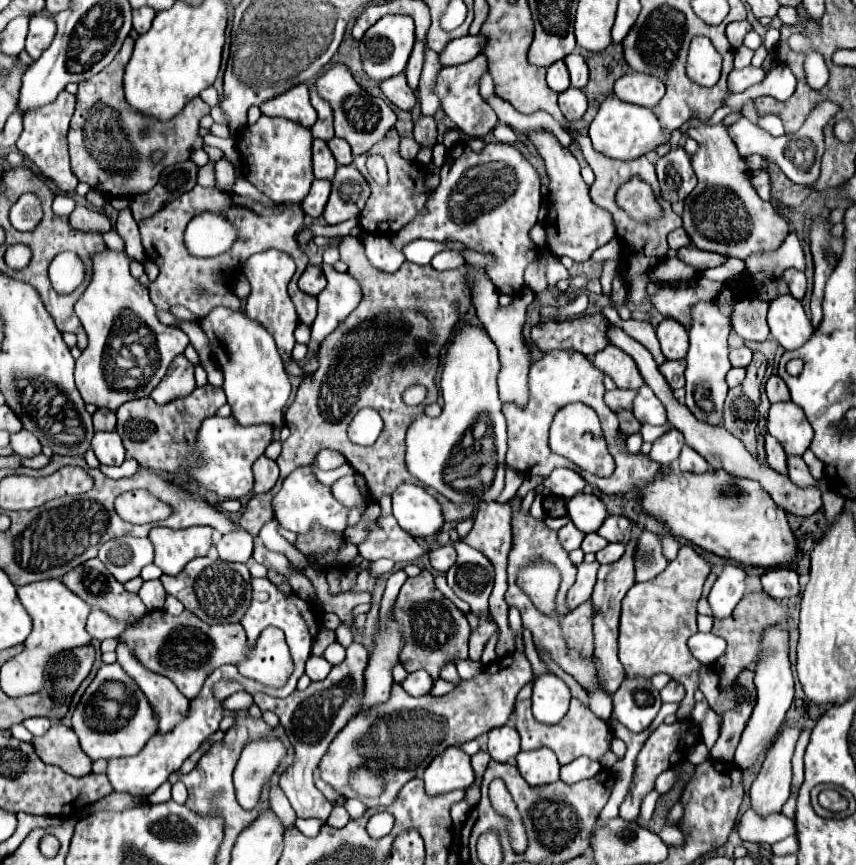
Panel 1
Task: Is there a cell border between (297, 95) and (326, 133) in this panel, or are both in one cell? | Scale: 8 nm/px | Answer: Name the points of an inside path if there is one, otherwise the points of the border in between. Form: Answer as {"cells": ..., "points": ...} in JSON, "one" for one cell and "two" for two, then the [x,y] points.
{"cells":"two","points":[[309,86],[310,100],[312,106],[314,107],[314,110],[316,110],[317,112],[316,123],[310,128]]}

